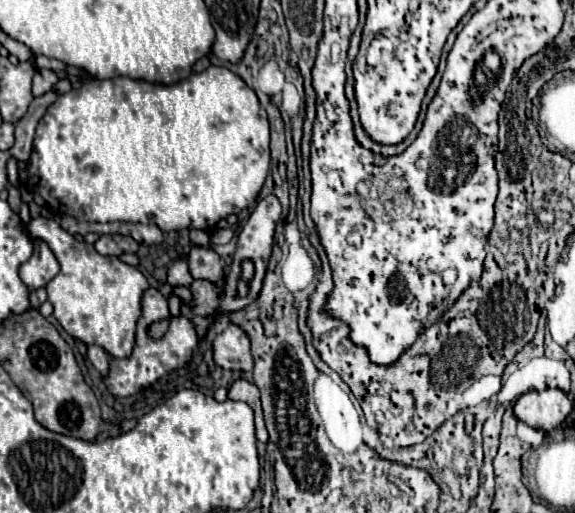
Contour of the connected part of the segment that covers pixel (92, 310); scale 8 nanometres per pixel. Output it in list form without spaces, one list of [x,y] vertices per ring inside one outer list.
[[[42,216],[32,218],[28,222],[26,230],[28,230],[30,238],[46,242],[48,248],[54,252],[56,260],[60,262],[58,276],[54,280],[50,280],[46,286],[48,300],[54,304],[54,318],[60,322],[60,326],[72,338],[84,342],[86,346],[96,344],[96,346],[104,348],[110,358],[128,358],[134,350],[134,344],[136,344],[136,324],[142,316],[142,296],[144,296],[144,290],[150,288],[144,274],[138,268],[124,264],[118,256],[98,254],[92,244],[78,242],[70,232],[60,228],[58,222],[50,220],[50,218],[42,218]]]

